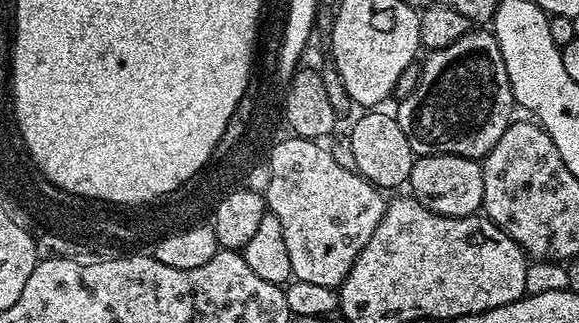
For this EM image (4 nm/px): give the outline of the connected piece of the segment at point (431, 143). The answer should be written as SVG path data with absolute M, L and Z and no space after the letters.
M470 31L447 47L432 50L428 56L426 61L420 62L421 74L419 83L415 83L415 91L411 91L411 95L400 101L396 106L398 109L395 109L399 127L403 127L403 135L407 135L407 139L411 141L411 151L414 155L423 157L451 153L455 157L483 159L493 150L495 143L499 143L505 130L502 122L489 120L496 113L503 112L513 101L507 67L503 67L503 55L496 39L489 31Z

